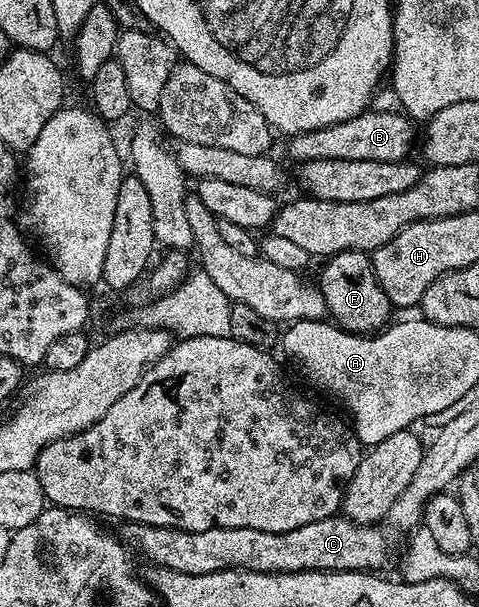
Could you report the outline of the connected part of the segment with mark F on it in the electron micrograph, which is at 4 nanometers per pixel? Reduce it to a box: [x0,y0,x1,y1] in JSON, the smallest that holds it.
[316,251,392,336]

